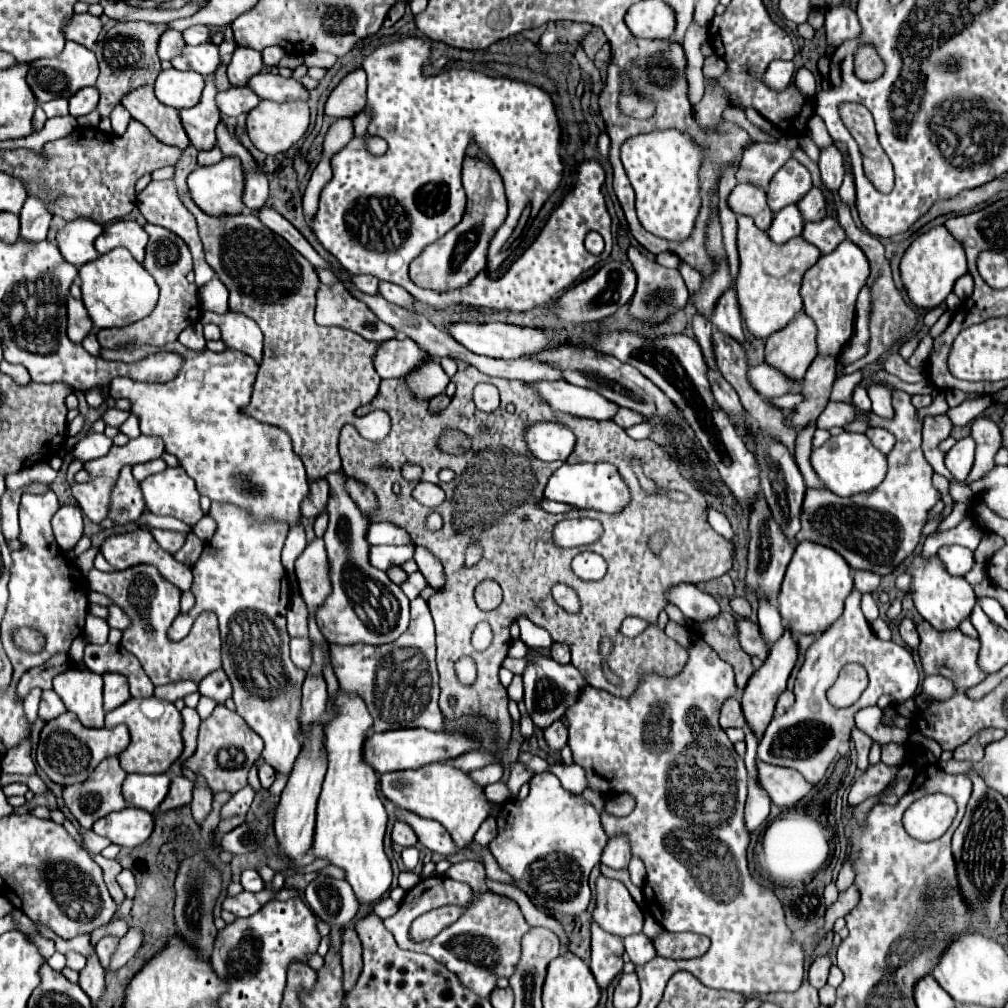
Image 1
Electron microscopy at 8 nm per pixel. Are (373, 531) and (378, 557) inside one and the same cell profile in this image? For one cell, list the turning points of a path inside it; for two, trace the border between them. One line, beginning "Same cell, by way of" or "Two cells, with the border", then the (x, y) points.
Two cells, with the border (370, 546), (379, 546), (384, 544), (399, 546), (410, 544)

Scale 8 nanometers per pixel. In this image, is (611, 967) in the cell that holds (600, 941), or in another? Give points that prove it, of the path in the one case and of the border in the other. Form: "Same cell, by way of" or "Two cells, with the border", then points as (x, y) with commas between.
Same cell, by way of (605, 964)

